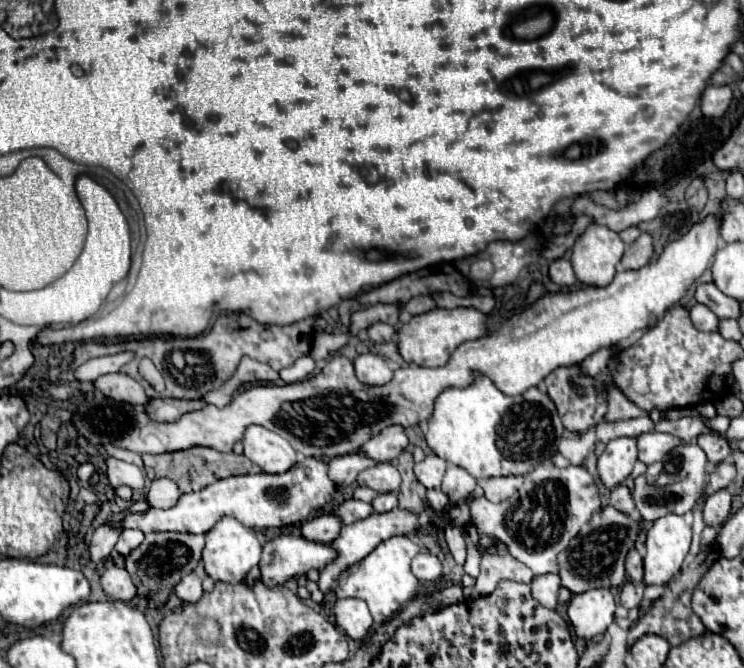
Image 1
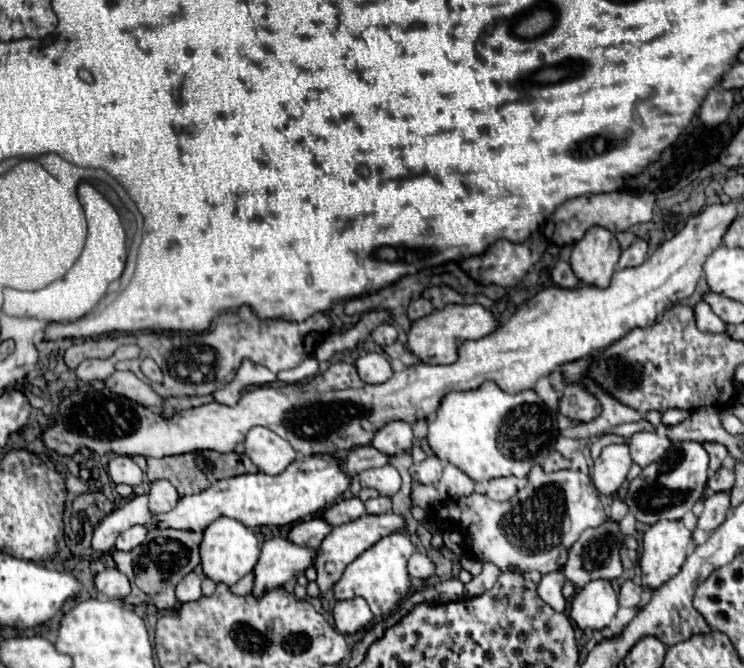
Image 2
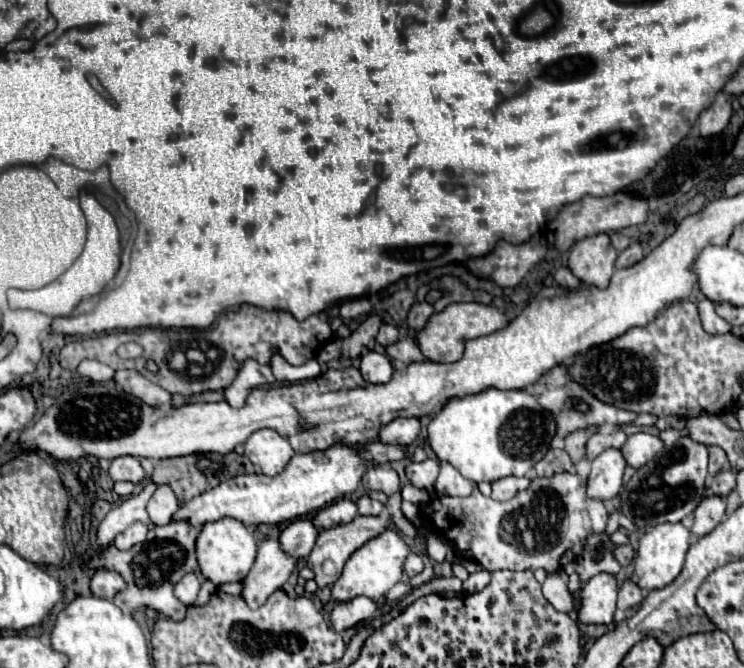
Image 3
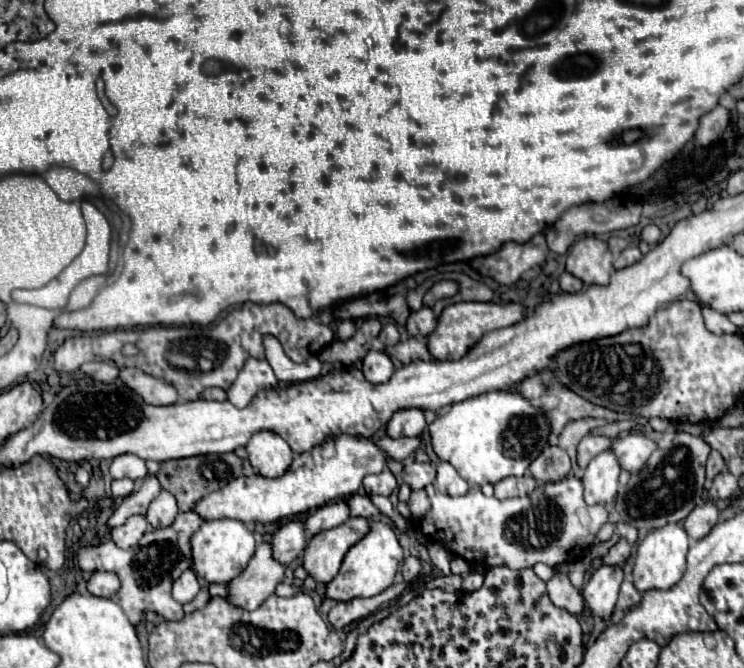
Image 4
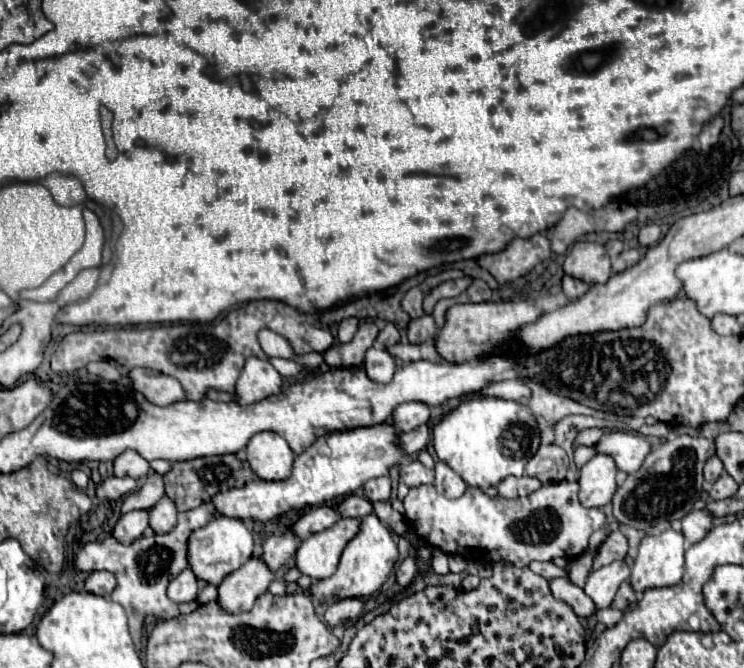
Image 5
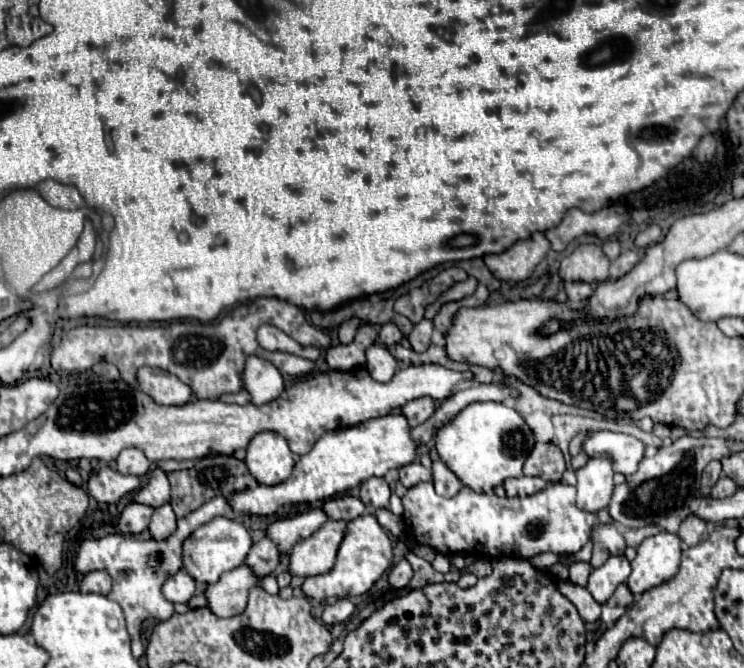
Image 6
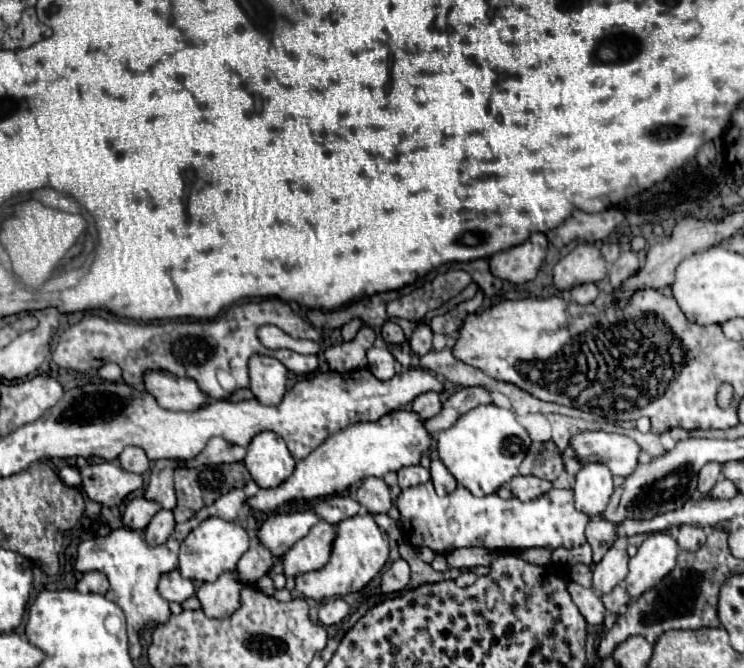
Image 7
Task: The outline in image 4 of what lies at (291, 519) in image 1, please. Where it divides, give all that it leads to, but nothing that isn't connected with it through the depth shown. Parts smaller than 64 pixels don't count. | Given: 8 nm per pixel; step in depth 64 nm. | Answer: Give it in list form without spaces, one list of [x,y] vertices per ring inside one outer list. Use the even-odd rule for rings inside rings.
[[[334,436],[324,444],[296,454],[292,466],[286,470],[284,476],[278,478],[264,478],[264,476],[240,476],[228,482],[224,488],[206,494],[200,498],[192,512],[196,512],[202,520],[216,520],[216,518],[234,518],[244,524],[248,522],[276,522],[286,516],[304,514],[312,508],[320,508],[328,502],[338,498],[346,498],[356,494],[366,474],[376,474],[384,468],[386,460],[376,448],[372,440],[356,440],[354,436]]]

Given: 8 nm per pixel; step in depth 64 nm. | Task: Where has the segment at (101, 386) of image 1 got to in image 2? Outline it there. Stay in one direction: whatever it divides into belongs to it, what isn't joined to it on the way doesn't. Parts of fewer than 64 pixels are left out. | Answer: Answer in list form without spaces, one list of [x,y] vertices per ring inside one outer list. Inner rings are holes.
[[[114,372],[110,378],[104,380],[104,386],[118,396],[124,396],[132,402],[138,402],[150,408],[160,406],[160,400],[162,400],[160,396],[154,394],[154,390],[148,384],[138,380],[132,372]]]

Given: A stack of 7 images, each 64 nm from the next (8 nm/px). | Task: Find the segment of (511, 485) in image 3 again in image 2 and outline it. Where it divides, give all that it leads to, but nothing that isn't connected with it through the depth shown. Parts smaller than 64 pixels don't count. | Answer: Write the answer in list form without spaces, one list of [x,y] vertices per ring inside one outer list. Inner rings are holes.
[[[508,476],[508,478],[492,478],[486,484],[486,496],[490,500],[496,500],[496,502],[510,500],[518,492],[518,486],[516,484],[518,484],[518,478],[514,478],[514,476]]]

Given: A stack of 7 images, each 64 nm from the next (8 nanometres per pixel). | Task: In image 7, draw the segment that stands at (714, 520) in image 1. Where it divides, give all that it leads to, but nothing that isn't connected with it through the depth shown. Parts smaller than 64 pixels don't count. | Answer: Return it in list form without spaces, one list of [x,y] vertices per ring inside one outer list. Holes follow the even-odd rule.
[[[682,524],[680,526],[680,534],[678,534],[678,544],[684,550],[692,550],[692,548],[700,548],[700,544],[704,544],[706,540],[706,532],[700,526],[690,526],[690,524]]]

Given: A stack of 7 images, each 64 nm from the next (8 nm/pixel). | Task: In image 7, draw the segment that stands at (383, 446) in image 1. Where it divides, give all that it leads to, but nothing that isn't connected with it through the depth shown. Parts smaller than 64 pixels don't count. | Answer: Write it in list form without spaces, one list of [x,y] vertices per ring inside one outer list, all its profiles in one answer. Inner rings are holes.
[[[426,392],[420,394],[414,402],[412,402],[412,412],[420,414],[420,420],[428,420],[432,418],[436,412],[440,412],[440,396],[436,396],[436,392]]]

